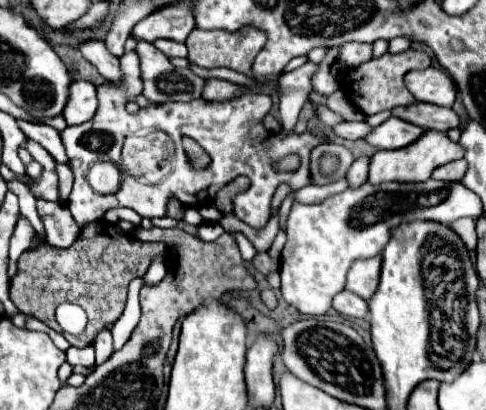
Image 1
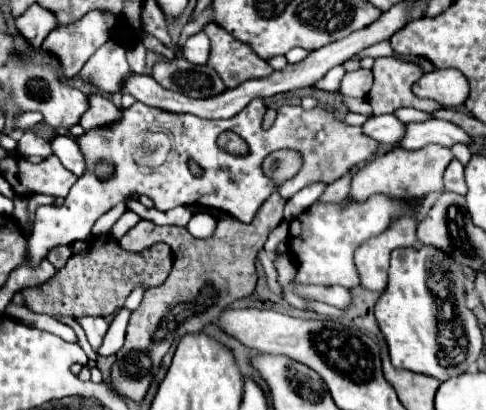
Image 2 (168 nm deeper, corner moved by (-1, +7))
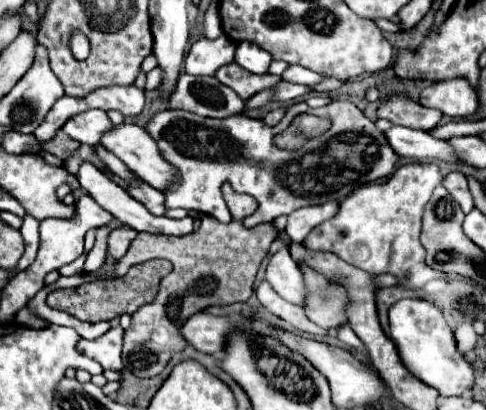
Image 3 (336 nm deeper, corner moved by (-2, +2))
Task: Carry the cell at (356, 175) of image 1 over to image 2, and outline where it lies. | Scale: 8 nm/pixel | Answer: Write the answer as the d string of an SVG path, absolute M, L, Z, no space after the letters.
M344 174L342 178L338 178L334 184L330 184L326 188L326 192L322 194L322 202L334 202L334 200L342 200L350 194L350 182L352 182L352 174Z

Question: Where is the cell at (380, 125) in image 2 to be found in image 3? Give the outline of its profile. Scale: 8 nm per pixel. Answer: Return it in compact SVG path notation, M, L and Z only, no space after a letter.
M391 127L385 131L389 145L393 145L395 153L401 157L411 159L433 159L433 161L445 161L445 163L465 163L453 149L447 145L447 141L439 141L433 135L425 131L415 129L403 129L403 127Z

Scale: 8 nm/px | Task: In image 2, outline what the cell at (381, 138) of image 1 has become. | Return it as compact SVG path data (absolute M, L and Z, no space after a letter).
M424 120L424 122L410 122L406 124L404 136L398 142L398 146L406 150L418 150L426 144L442 144L442 146L454 146L456 142L470 142L470 136L458 128L452 122L446 120Z

